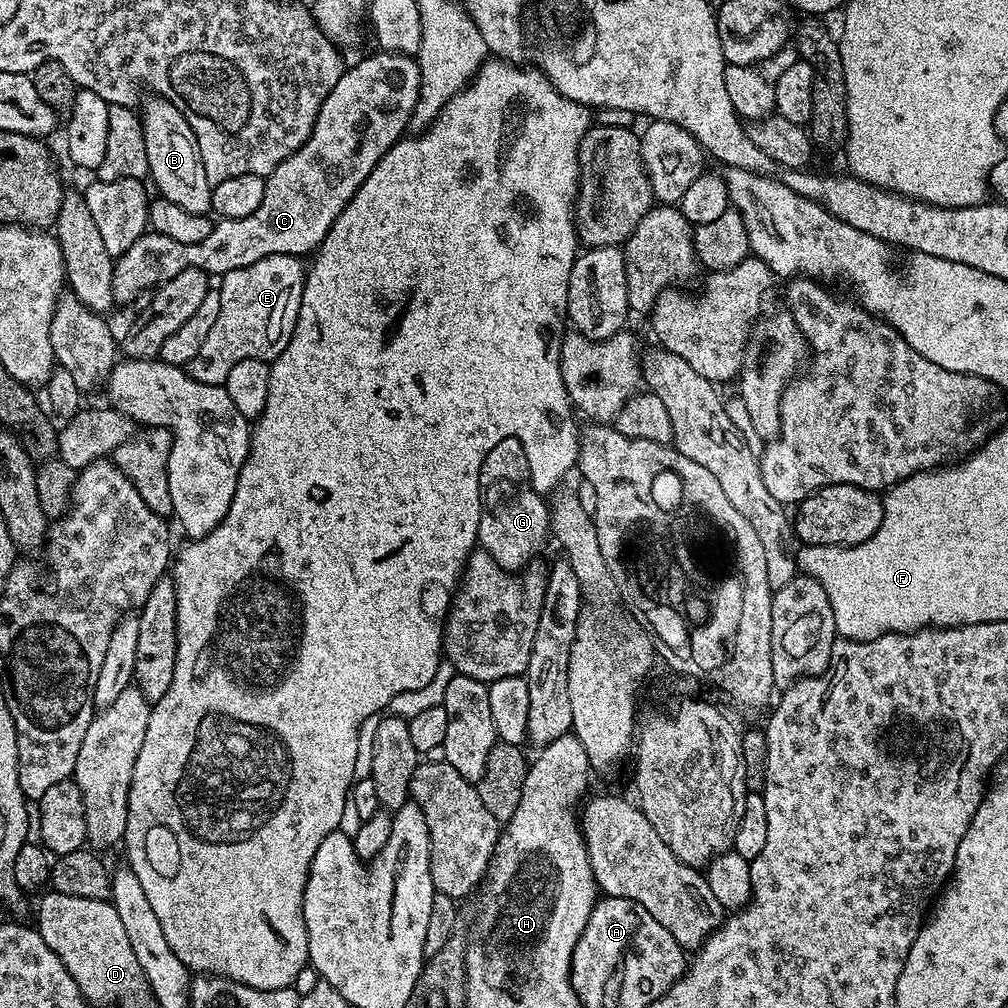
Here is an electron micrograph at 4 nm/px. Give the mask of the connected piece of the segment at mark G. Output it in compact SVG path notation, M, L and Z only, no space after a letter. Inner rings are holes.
M517 436L502 438L502 442L498 442L490 454L486 454L486 462L482 462L480 471L480 490L483 511L480 513L479 547L492 555L505 572L516 574L527 569L524 567L539 554L544 539L549 539L550 508L545 497L536 491L533 461L526 445Z

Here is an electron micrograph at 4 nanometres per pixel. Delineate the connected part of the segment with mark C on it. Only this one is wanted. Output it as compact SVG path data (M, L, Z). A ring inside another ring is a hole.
M376 50L373 56L358 61L353 68L351 65L324 99L308 141L293 156L283 160L265 179L262 206L258 206L254 214L246 214L246 218L217 219L210 234L202 238L202 242L174 242L174 238L166 238L166 234L151 230L145 232L138 242L134 242L134 246L130 246L130 250L126 250L126 254L115 257L112 287L115 303L131 305L143 292L165 284L174 278L174 274L182 274L182 270L187 268L197 268L212 278L223 278L230 270L254 266L254 262L262 262L262 258L270 258L274 254L304 258L307 252L315 253L338 214L342 214L362 182L366 182L370 170L374 170L381 158L409 131L419 97L420 61L416 56Z

